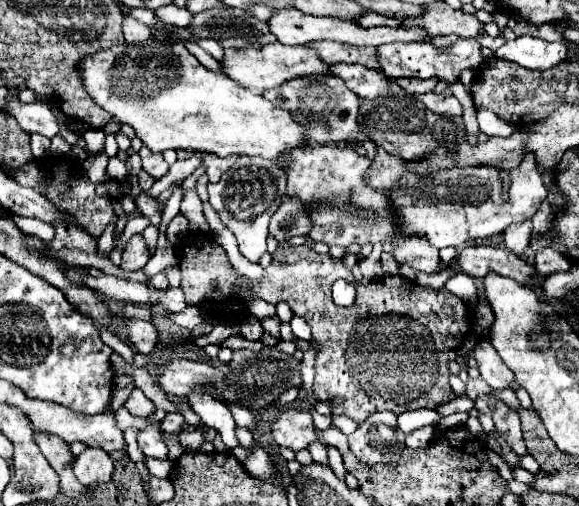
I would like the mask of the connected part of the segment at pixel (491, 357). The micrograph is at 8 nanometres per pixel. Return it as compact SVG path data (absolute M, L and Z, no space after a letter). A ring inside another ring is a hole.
M477 343L473 349L473 357L477 359L481 377L491 385L493 389L507 389L513 385L513 373L499 361L499 355L495 353L495 347L485 343Z

